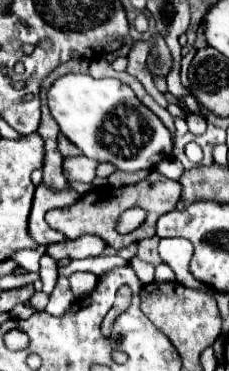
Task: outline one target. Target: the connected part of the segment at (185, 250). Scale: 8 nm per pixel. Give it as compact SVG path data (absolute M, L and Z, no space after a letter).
M161 238L161 242L159 242L159 256L167 266L173 268L177 282L181 282L183 286L191 286L191 288L209 292L209 288L205 288L205 284L197 282L189 272L191 254L193 254L193 244L185 238Z

